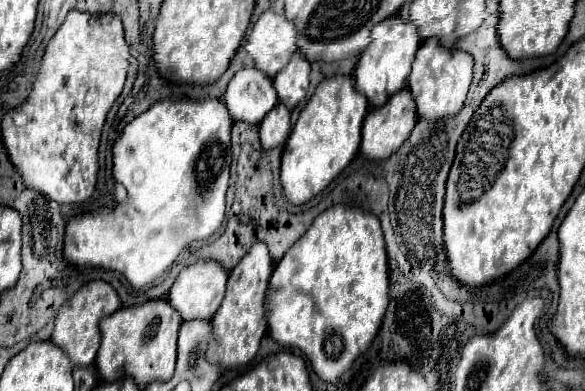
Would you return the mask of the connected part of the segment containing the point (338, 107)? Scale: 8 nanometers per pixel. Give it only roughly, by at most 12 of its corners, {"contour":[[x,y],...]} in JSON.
{"contour":[[325,78],[281,158],[291,204],[323,192],[353,160],[367,98]]}

